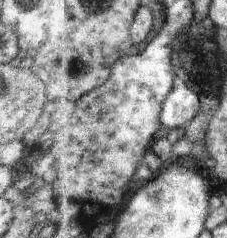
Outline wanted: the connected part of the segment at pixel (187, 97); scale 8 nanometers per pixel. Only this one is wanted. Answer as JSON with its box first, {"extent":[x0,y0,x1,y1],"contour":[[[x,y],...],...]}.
{"extent":[162,83,202,129],"contour":[[[180,83],[165,101],[162,122],[170,129],[184,128],[200,115],[202,108],[200,94],[189,85]]]}

